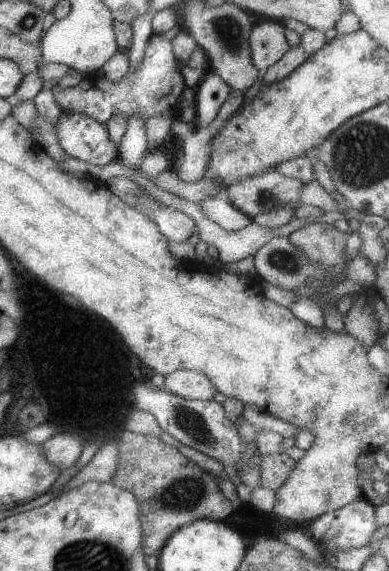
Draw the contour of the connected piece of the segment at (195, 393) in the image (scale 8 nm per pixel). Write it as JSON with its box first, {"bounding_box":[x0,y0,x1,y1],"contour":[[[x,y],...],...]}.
{"bounding_box":[165,370,217,400],"contour":[[[177,370],[165,378],[168,392],[192,400],[213,400],[217,391],[206,375],[195,370]]]}

